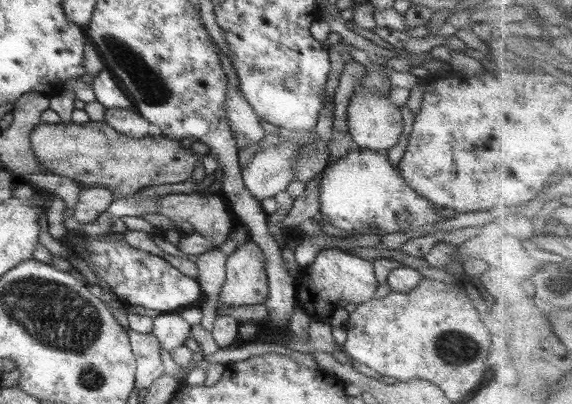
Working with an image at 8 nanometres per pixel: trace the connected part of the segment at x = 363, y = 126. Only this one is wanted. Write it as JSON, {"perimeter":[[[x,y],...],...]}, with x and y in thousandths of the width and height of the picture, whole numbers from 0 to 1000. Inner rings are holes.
{"perimeter":[[[626,218],[615,228],[607,262],[607,327],[626,364],[677,376],[689,366],[705,324],[705,292],[699,267],[685,255],[680,238],[650,233],[643,218]]]}

